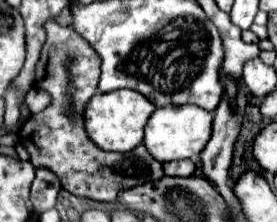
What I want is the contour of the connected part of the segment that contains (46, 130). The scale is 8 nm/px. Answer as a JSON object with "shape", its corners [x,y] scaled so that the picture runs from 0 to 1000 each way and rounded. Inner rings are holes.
{"shape":[[[173,99],[159,126],[173,171],[130,288],[130,387],[166,405],[188,432],[188,459],[166,495],[116,514],[65,595],[123,757],[181,757],[217,802],[231,856],[354,910],[419,910],[433,856],[585,802],[585,739],[556,721],[513,649],[462,694],[375,685],[332,649],[303,586],[303,486],[354,414],[361,261],[267,135],[202,99]]]}

